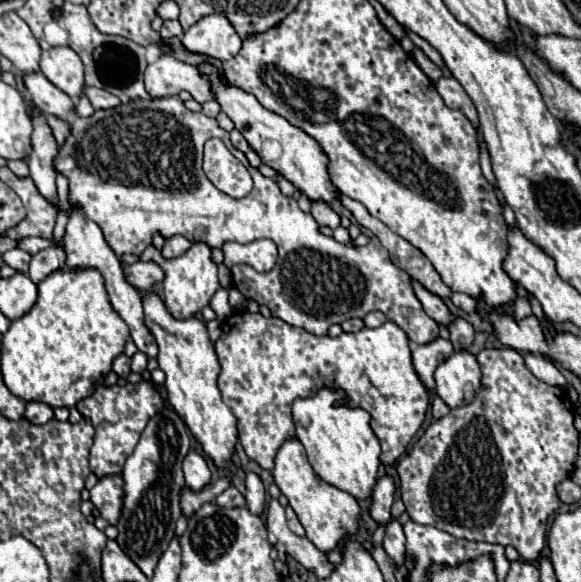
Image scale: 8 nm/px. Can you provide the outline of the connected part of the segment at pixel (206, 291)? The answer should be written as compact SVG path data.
M153 244L148 246L146 250L139 256L140 261L147 262L152 260L159 264L165 270L165 282L163 282L163 302L167 306L167 310L179 318L193 318L195 314L201 312L201 308L205 308L213 294L219 288L219 278L217 278L217 266L211 260L211 248L207 244L193 244L183 256L177 256L173 260L165 260Z

